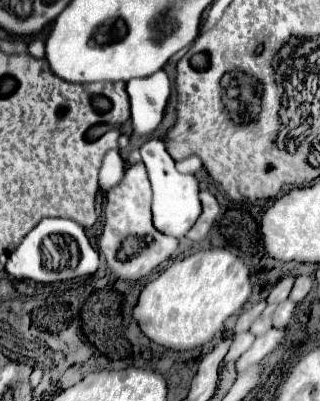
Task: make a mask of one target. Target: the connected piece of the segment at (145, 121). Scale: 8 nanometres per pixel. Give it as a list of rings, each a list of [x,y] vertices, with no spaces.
[[[159,70],[147,78],[133,78],[127,82],[127,92],[131,98],[133,134],[151,134],[161,122],[171,94],[167,74]]]

